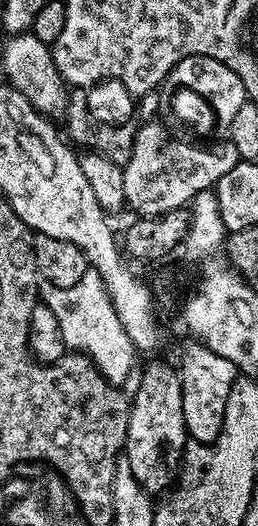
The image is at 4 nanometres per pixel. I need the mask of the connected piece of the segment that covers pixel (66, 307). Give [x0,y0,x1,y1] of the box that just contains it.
[40,268,137,386]

